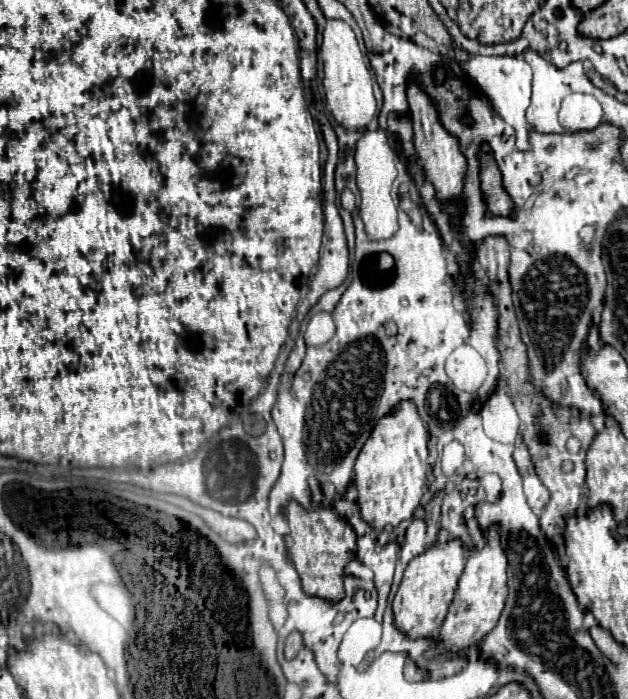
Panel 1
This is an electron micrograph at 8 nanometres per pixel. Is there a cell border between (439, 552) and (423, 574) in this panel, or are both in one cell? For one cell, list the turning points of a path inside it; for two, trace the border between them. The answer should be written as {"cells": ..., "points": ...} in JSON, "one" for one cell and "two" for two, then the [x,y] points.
{"cells":"one","points":[[432,564]]}

